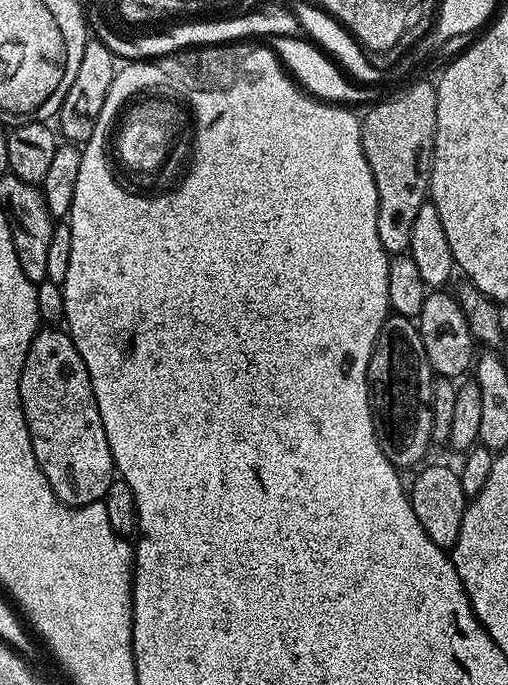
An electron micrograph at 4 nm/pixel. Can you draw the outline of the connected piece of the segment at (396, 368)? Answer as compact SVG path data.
M389 315L376 339L368 367L372 421L382 454L397 469L419 465L432 439L432 381L434 373L424 357L419 327L409 317Z

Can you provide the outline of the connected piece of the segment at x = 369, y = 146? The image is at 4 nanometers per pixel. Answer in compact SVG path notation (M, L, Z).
M431 83L412 84L408 92L402 93L401 96L375 104L373 103L367 109L368 113L363 113L360 133L366 162L370 162L370 170L374 174L374 186L378 186L378 238L382 238L382 246L388 253L404 254L410 246L414 218L430 196L428 183L432 173L434 134L436 133L436 89Z

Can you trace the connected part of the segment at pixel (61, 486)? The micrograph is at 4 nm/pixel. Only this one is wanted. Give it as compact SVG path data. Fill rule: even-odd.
M41 327L32 340L20 379L20 406L28 423L34 458L38 458L38 466L42 474L46 474L46 482L50 482L50 490L54 490L56 497L68 507L83 508L85 504L103 501L106 490L114 479L114 465L110 442L102 426L102 414L98 414L98 402L94 398L86 362L82 362L82 354L78 354L72 337L67 331L60 329L59 332L58 328Z

